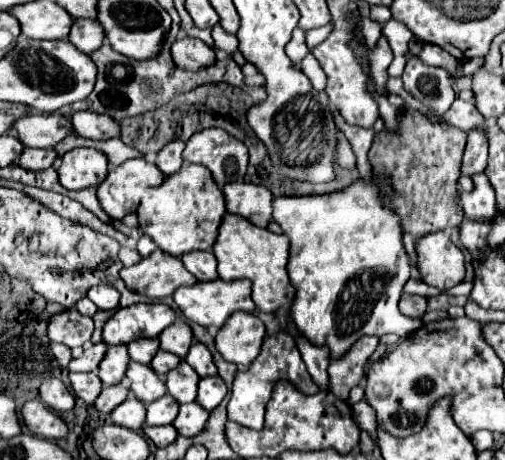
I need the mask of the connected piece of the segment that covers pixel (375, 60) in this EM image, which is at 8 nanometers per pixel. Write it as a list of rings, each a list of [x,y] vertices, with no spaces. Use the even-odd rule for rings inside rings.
[[[380,38],[378,46],[374,50],[370,50],[370,76],[372,76],[374,84],[376,84],[376,90],[378,92],[384,92],[384,94],[386,94],[384,84],[388,80],[386,68],[390,66],[392,58],[394,58],[394,54],[392,54],[386,38]]]

